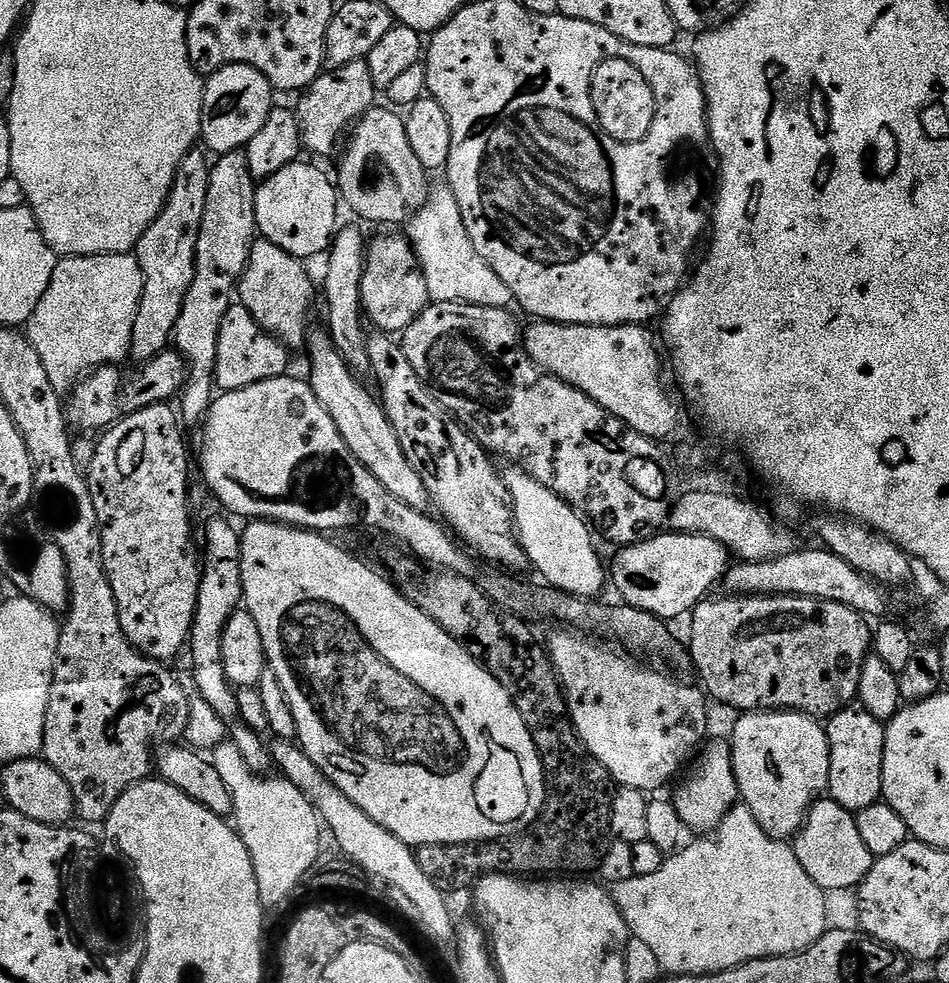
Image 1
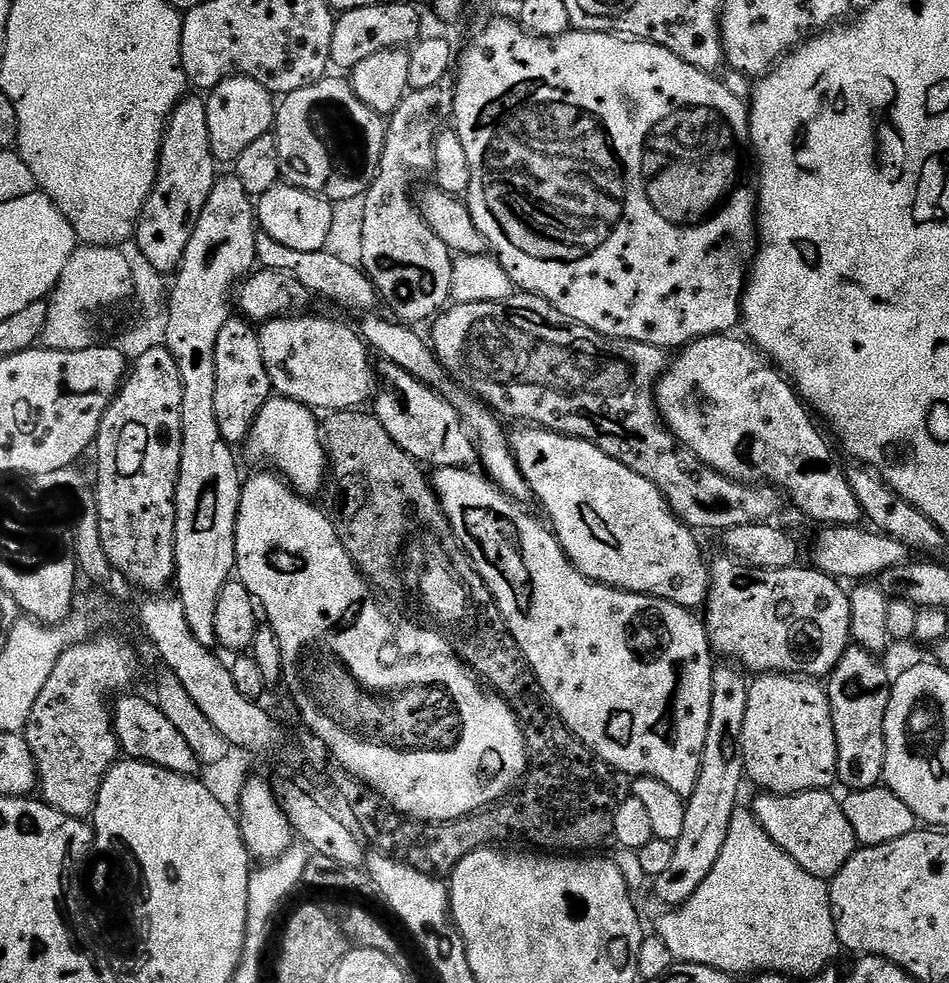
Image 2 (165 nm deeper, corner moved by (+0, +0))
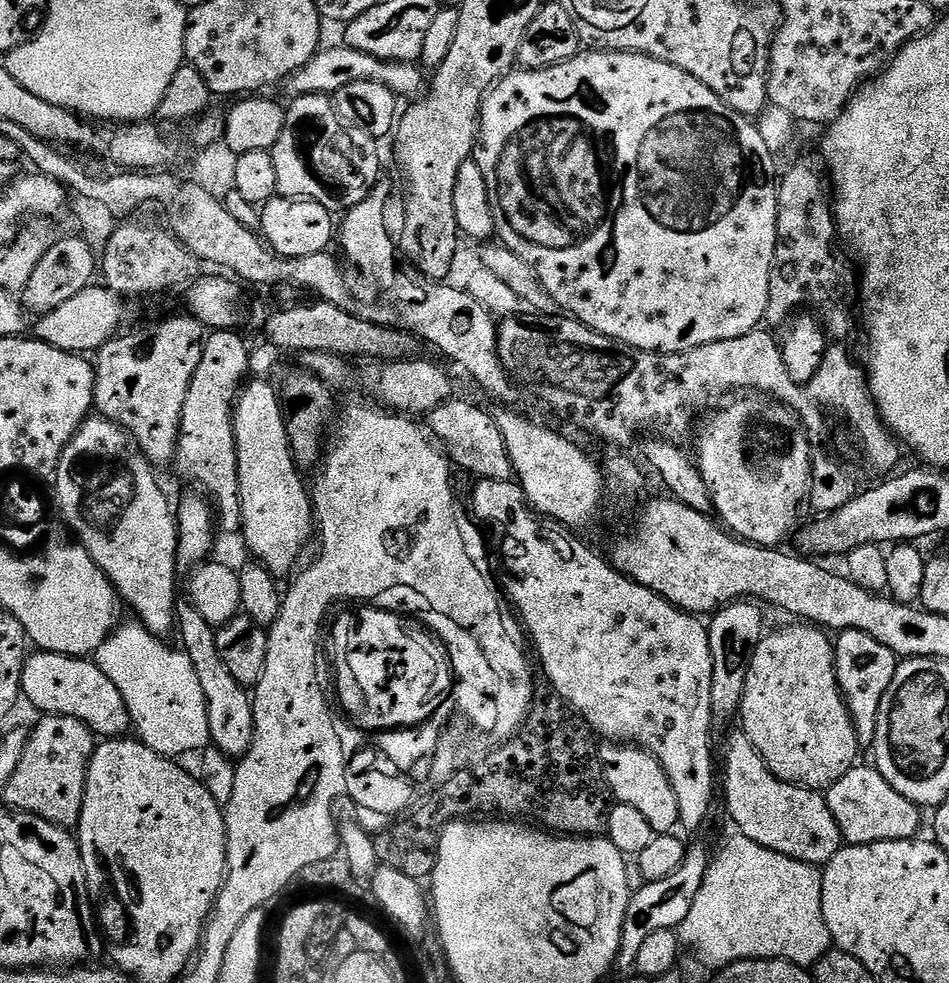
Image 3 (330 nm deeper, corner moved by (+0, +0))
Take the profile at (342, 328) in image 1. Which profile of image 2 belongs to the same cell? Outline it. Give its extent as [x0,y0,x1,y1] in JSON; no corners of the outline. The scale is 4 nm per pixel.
[372,361,478,468]

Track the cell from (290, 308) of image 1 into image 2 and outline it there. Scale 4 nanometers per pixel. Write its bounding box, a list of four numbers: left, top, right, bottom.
[259,315,374,414]

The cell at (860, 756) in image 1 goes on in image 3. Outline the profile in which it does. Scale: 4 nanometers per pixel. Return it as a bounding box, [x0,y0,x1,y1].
[834,630,898,746]

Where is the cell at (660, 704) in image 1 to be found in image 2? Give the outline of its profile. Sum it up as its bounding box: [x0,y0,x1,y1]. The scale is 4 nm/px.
[430,467,714,798]

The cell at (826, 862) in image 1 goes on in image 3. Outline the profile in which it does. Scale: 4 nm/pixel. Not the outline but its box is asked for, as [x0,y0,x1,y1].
[722,730,842,866]

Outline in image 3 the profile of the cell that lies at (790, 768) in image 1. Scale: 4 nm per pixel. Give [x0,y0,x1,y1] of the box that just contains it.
[739,622,862,793]

